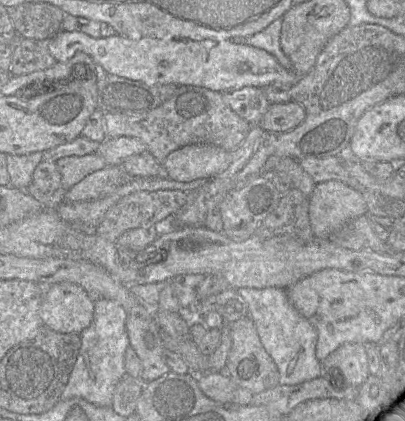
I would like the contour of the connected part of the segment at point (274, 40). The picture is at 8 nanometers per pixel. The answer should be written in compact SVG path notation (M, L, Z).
M282 18L273 21L260 32L247 37L235 37L231 41L265 50L274 56L285 69L292 70L292 63L280 46L281 27Z

